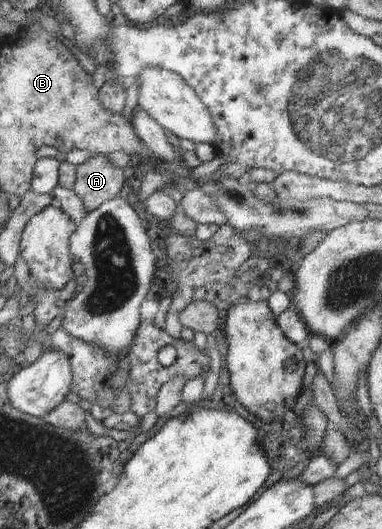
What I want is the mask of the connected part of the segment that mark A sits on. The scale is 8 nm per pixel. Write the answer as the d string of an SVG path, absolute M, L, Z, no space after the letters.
M93 154L80 166L76 166L76 180L72 190L89 212L105 202L124 196L123 170L111 162L105 154Z

